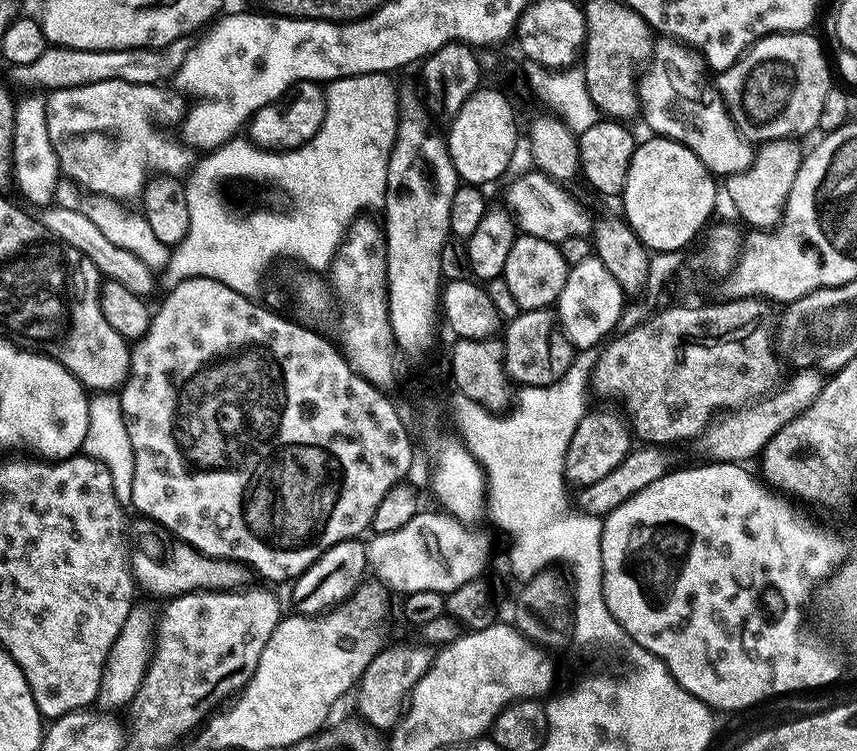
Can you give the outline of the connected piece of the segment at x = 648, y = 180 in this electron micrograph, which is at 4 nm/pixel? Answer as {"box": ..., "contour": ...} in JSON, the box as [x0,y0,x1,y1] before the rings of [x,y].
{"box":[622,135,718,253],"contour":[[[657,135],[651,139],[641,139],[634,150],[622,193],[622,216],[645,248],[653,253],[679,253],[680,248],[686,247],[700,231],[701,235],[713,219],[718,180],[692,151],[677,140]]]}

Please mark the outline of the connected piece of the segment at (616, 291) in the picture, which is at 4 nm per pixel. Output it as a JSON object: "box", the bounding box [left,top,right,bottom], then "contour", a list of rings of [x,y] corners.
{"box":[554,256,625,350],"contour":[[[595,256],[571,265],[566,285],[554,305],[557,323],[564,337],[578,350],[597,347],[616,330],[614,328],[624,308],[624,296],[625,289]]]}

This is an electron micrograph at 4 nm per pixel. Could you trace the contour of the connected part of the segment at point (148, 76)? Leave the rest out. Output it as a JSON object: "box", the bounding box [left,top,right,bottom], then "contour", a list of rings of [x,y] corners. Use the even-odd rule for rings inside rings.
{"box":[11,39,194,90],"contour":[[[191,39],[175,40],[161,48],[127,48],[126,50],[70,50],[50,46],[30,66],[15,66],[11,69],[12,76],[21,80],[24,84],[33,84],[36,90],[55,90],[58,88],[73,88],[74,86],[86,86],[94,82],[130,82],[131,84],[147,84],[160,86],[163,80],[171,81],[184,62],[188,51],[194,47]]]}

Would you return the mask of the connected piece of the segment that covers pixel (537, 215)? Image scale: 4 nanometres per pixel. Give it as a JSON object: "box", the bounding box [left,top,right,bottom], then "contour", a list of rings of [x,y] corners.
{"box":[506,170,592,244],"contour":[[[539,170],[531,171],[518,177],[508,188],[506,208],[517,229],[525,236],[542,238],[551,244],[561,244],[571,236],[588,236],[592,224],[587,214],[572,201],[568,193],[560,189],[563,187],[553,177]]]}

